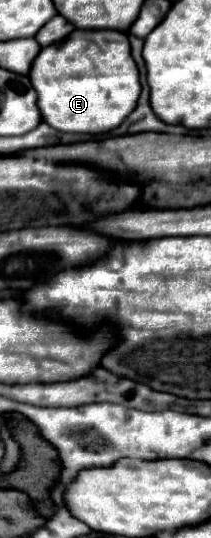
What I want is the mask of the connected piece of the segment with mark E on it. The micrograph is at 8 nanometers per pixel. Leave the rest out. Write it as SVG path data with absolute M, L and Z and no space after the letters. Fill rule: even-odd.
M73 30L67 40L41 48L39 58L35 58L31 66L29 78L35 86L43 120L51 128L71 134L99 134L117 128L133 112L141 92L139 72L131 58L129 38L119 30Z

